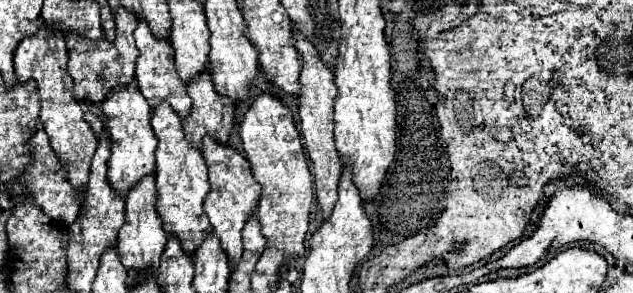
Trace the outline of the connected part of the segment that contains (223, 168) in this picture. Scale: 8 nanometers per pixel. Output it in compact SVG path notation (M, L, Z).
M207 136L203 142L201 154L209 168L209 184L211 184L211 192L205 198L205 214L209 216L211 230L213 230L213 234L217 234L221 248L225 250L225 254L229 254L229 264L233 270L233 266L237 266L237 262L241 260L241 254L243 254L243 244L241 244L243 224L257 212L257 204L261 200L259 198L261 190L251 174L249 162L243 158L243 154L239 154L231 146L219 144Z

